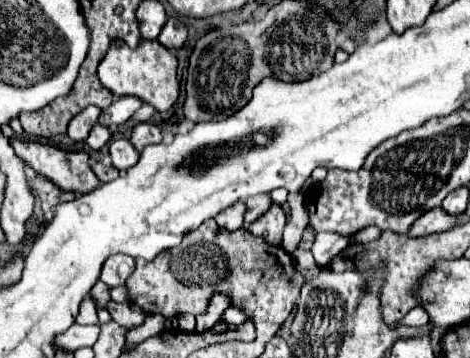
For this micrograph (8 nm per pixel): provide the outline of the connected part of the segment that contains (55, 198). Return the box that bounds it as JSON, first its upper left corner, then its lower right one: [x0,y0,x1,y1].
[31,177,75,221]

